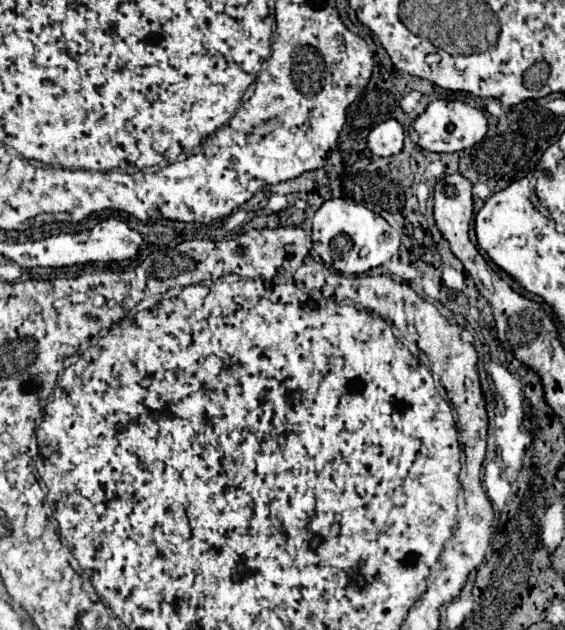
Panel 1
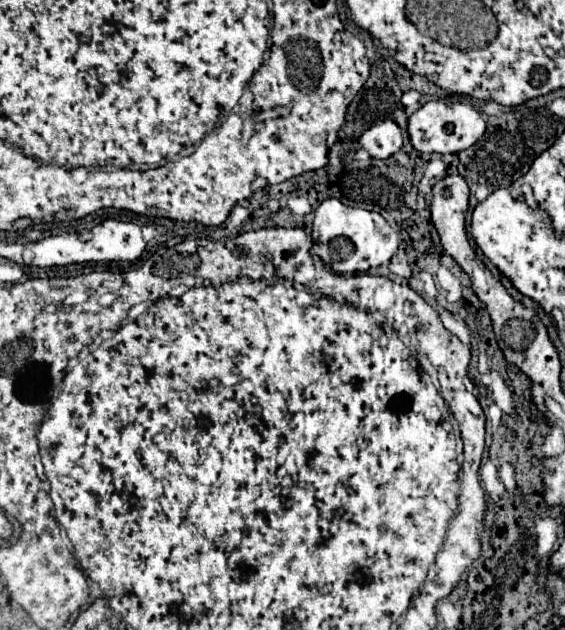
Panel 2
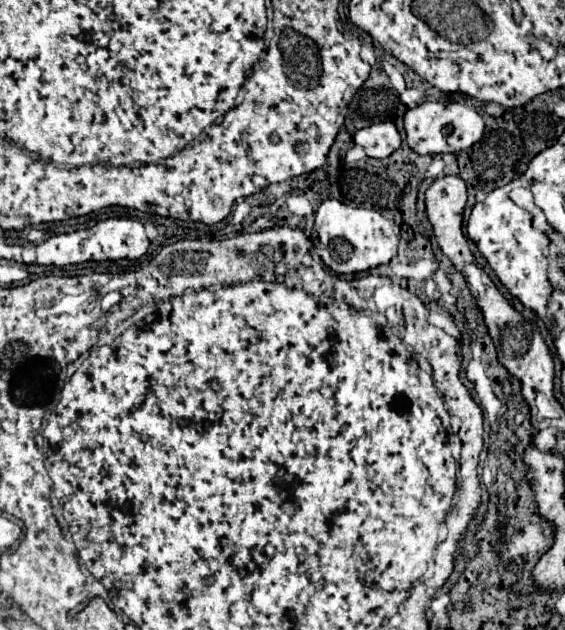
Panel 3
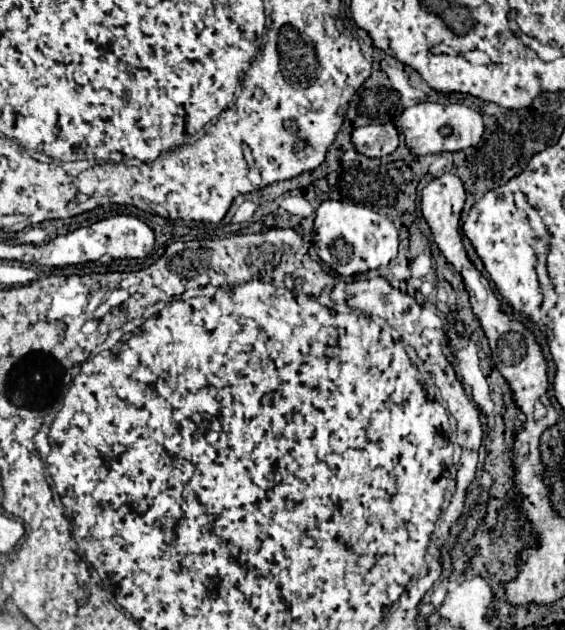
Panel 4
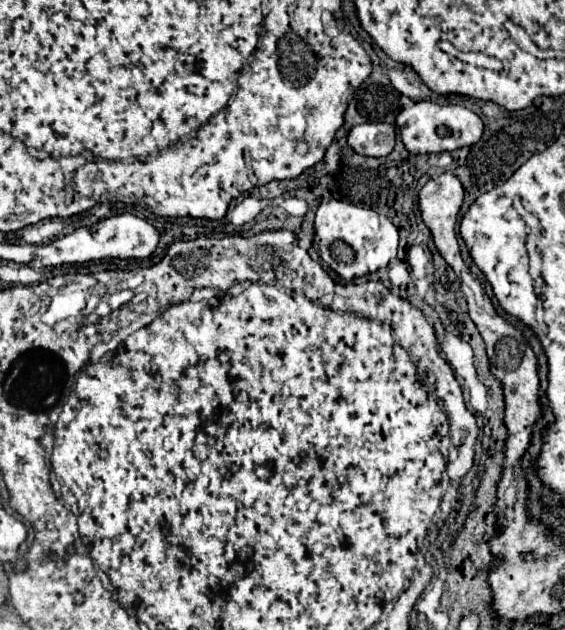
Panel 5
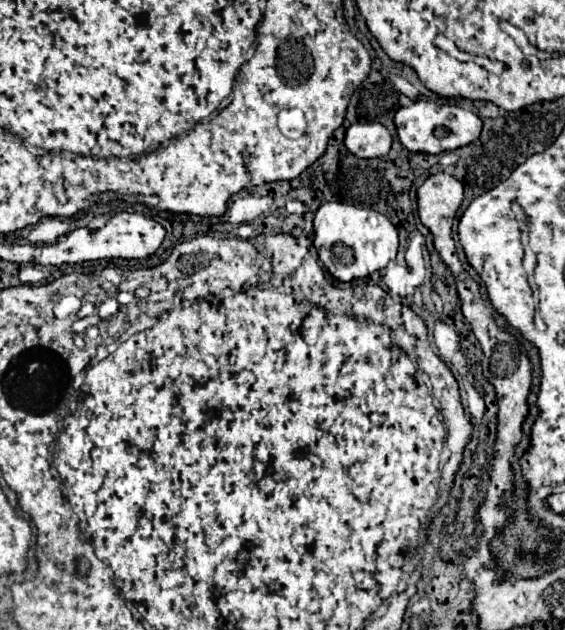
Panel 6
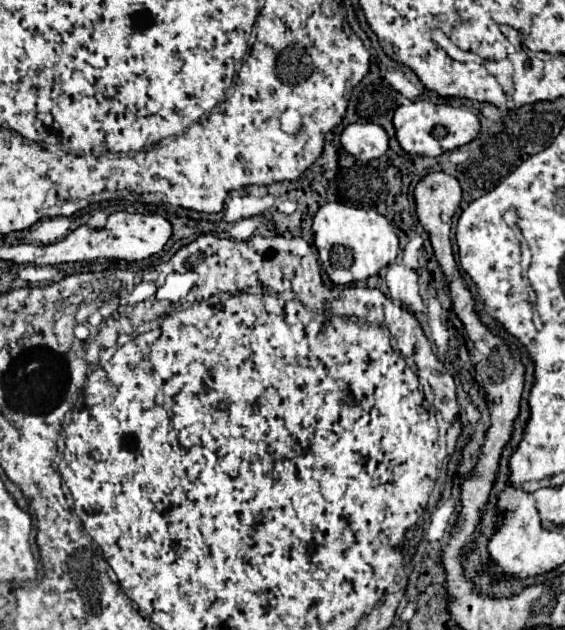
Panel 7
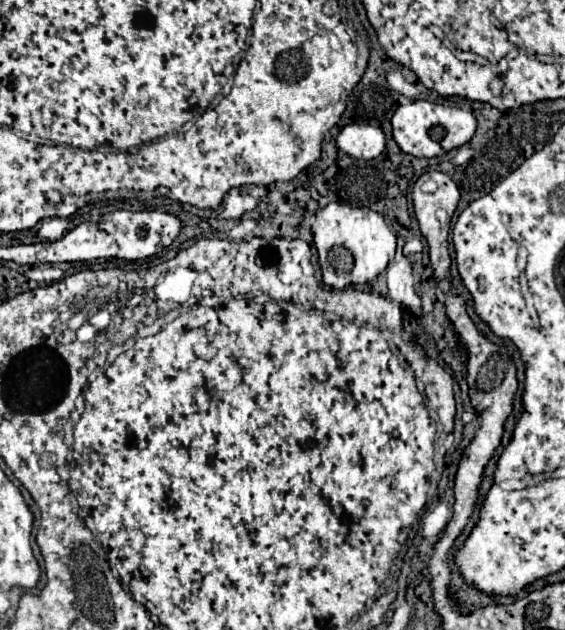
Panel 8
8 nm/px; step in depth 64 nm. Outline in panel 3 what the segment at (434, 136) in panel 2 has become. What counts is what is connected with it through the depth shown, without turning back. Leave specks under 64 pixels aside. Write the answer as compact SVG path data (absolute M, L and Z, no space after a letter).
M424 102L404 114L404 130L406 142L416 154L444 154L444 152L460 152L476 144L484 134L484 120L474 108L466 104Z

